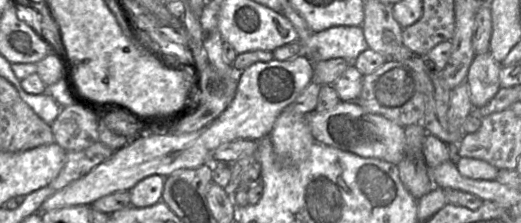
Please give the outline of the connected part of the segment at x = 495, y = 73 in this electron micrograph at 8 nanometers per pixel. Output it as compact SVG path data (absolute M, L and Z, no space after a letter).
M491 53L476 54L469 67L466 82L474 108L485 106L500 89L499 73L502 64Z

